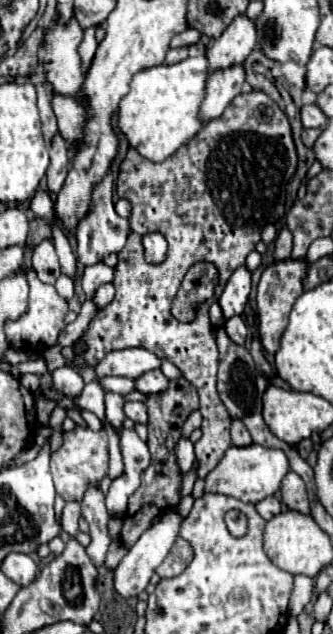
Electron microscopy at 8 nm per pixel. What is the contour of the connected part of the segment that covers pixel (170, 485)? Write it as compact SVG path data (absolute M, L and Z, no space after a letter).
M177 378L173 382L169 382L169 388L165 392L159 392L157 396L147 396L145 400L147 406L147 430L149 430L149 438L147 438L147 446L151 450L151 464L149 468L143 472L141 476L141 486L137 488L137 492L129 498L129 508L123 516L123 530L121 530L121 542L125 548L131 548L139 536L149 528L151 520L155 516L161 516L167 512L167 508L171 508L173 504L179 502L179 484L181 484L181 472L177 468L175 462L175 442L181 436L181 426L185 422L185 418L199 408L199 398L197 398L197 390L183 378Z

